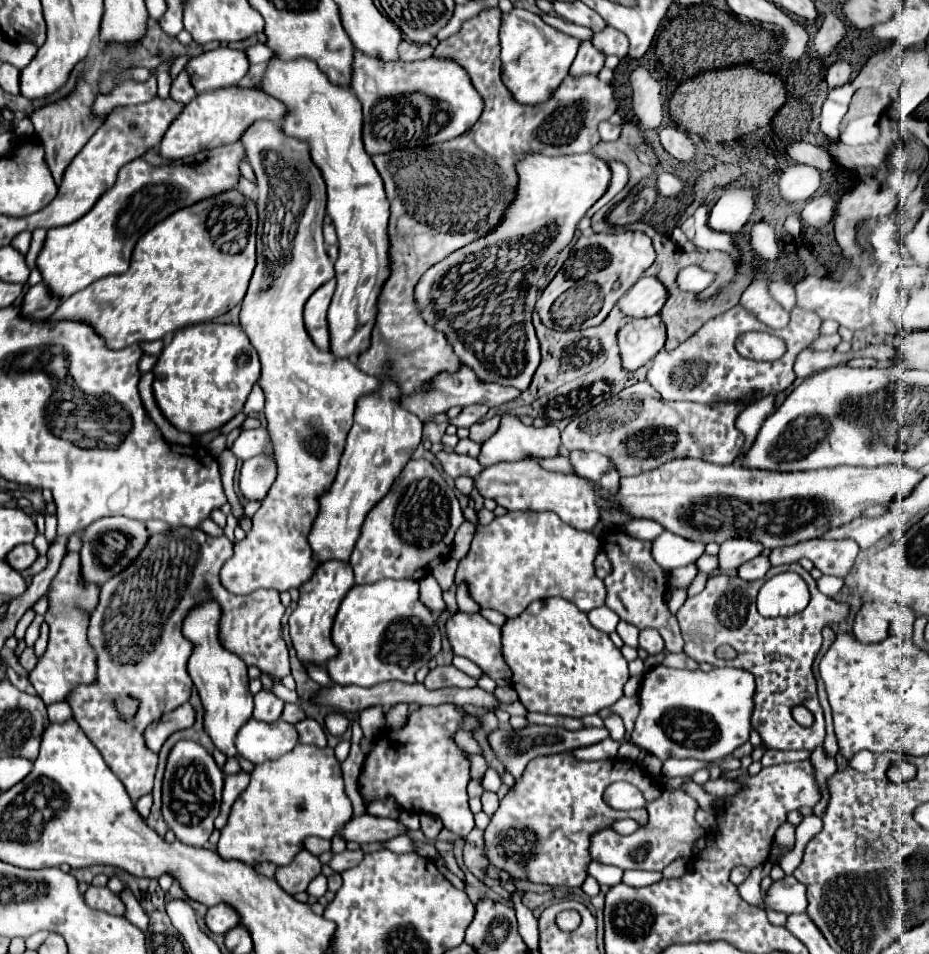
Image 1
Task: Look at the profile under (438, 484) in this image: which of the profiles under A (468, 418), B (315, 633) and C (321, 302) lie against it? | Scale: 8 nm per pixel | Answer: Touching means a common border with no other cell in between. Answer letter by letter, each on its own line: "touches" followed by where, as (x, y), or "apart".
A: apart
B: touches (352, 572)
C: apart

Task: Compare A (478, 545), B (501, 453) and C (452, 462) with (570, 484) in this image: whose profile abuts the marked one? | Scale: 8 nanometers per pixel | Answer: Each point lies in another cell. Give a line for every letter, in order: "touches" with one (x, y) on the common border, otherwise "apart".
A: touches (554, 514)
B: touches (511, 461)
C: touches (478, 473)

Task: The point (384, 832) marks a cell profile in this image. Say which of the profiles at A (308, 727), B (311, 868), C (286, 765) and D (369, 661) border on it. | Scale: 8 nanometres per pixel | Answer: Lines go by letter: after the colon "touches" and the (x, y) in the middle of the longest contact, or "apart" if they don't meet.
A: apart
B: apart
C: touches (344, 824)
D: apart

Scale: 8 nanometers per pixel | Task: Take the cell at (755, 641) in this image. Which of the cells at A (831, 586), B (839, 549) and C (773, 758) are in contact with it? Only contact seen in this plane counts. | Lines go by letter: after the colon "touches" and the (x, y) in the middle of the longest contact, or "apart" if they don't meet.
A: touches (822, 592)
B: touches (785, 563)
C: touches (789, 749)

